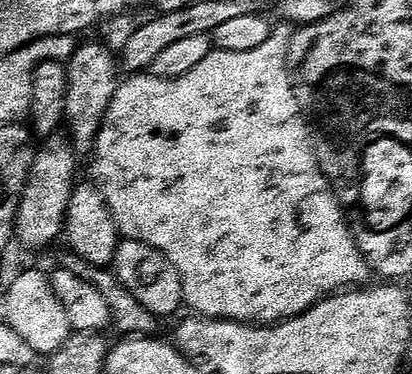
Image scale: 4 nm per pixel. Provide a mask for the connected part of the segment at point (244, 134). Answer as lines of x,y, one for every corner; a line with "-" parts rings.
290,26
282,27
286,28
275,27
270,33
268,42
264,42
264,46
259,46
257,50
244,50
244,54
219,52
217,50
210,52
208,58
204,58
204,62
200,62
200,66
196,66
191,72
184,74
184,78
165,80
153,74
127,75
118,85
116,94
112,98
112,106
108,110
108,114
102,123
102,129
98,135
98,140
94,143
94,150
92,153
92,161
94,160
94,177
92,177
92,180
100,190
104,202
108,202
108,210
112,214
112,218
118,224
119,233
127,240
139,240
148,246
152,246
156,250
160,250
160,254
164,254
168,258
168,262
172,262
172,266
176,266
176,270
180,274
182,299
185,307
187,309
190,307
191,309
189,311
191,313
204,316
207,320
239,320
242,324
277,324
281,321
291,320
300,314
304,314
313,304
317,304
319,300
339,290
350,290
355,286
365,285
367,281
369,281
366,279
371,279
372,276
369,264
367,264
362,256
362,252
358,248
358,243
354,241
354,234
350,230
342,203
338,200
338,195
335,194
334,189
331,188
330,179
322,173
322,167
316,158
312,129
307,121
306,115
302,112
298,96
294,93
294,78
290,75
290,66
288,63
290,39
294,37
295,29

